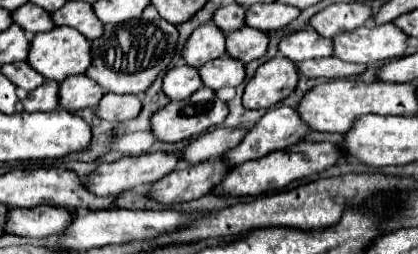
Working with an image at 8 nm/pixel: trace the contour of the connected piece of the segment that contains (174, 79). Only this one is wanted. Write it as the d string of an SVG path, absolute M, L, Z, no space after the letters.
M175 65L171 67L163 77L163 93L171 101L183 101L185 97L191 97L201 87L201 79L197 69L189 65Z

